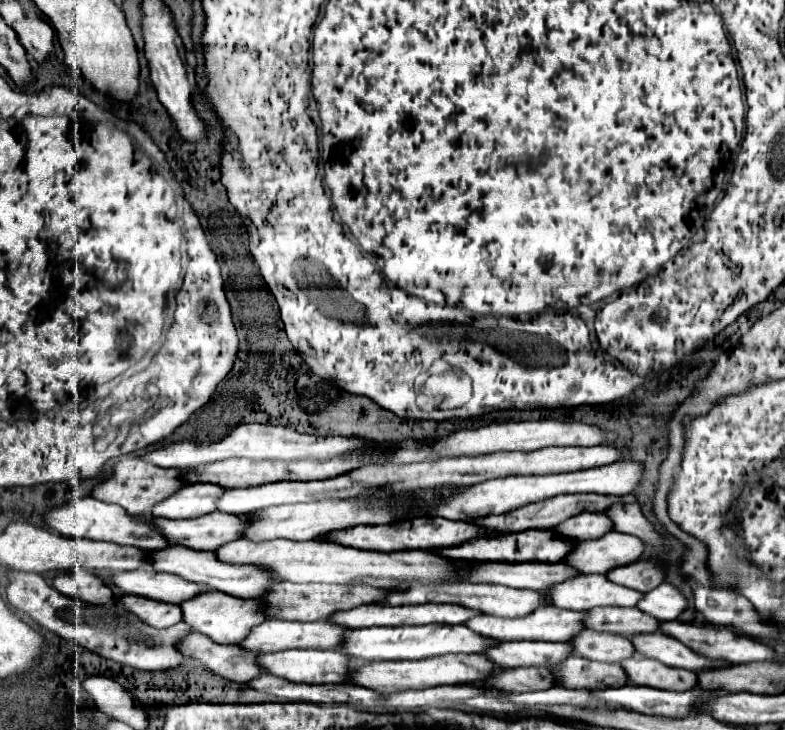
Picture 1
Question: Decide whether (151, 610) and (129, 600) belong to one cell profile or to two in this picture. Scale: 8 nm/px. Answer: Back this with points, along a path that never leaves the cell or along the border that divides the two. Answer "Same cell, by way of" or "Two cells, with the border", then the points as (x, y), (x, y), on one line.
Same cell, by way of (139, 608)

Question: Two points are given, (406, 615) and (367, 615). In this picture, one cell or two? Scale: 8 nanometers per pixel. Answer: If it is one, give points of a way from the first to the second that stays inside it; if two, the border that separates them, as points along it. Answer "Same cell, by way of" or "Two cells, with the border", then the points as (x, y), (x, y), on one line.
Same cell, by way of (387, 619)

